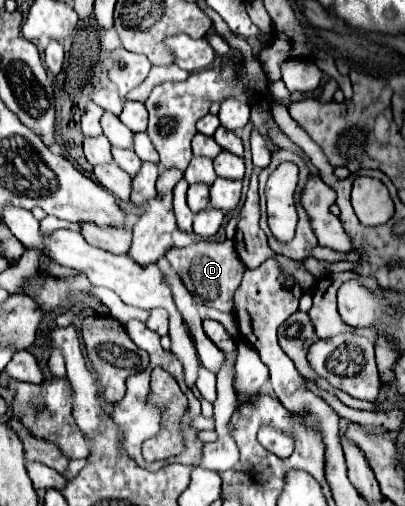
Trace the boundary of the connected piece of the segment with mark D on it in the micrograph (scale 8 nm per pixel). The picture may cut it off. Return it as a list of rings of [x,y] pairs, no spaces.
[[[201,240],[185,248],[171,248],[165,258],[177,270],[183,284],[199,304],[217,308],[233,316],[233,292],[241,284],[241,272],[245,272],[245,266],[241,264],[241,258],[237,256],[237,250],[233,248],[231,240],[225,240],[221,244]]]

